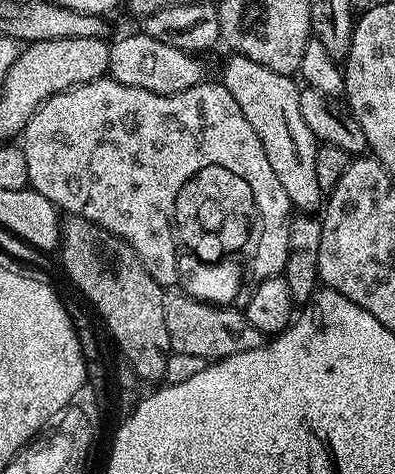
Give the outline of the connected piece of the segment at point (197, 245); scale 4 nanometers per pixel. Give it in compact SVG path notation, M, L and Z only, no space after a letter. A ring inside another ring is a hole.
M111 78L88 81L46 97L26 122L22 140L29 171L28 183L34 191L45 196L61 213L86 218L125 240L138 254L154 282L161 286L175 285L178 280L177 269L172 266L168 268L168 215L171 214L172 207L184 212L184 216L176 220L176 240L185 248L185 253L196 257L198 261L214 263L225 258L239 258L243 267L251 274L252 280L259 282L264 279L262 272L268 272L272 276L272 268L268 268L268 264L276 264L276 260L268 260L268 256L272 256L272 252L276 252L276 256L284 252L284 224L293 215L292 203L290 198L286 198L286 190L282 190L282 182L278 182L278 174L274 174L270 161L266 158L266 150L262 150L262 142L258 142L258 134L254 134L254 126L246 122L246 114L238 110L238 102L234 102L230 90L226 90L223 83L205 82L178 94L154 94L150 90L126 86ZM268 224L272 224L272 244L268 244Z

